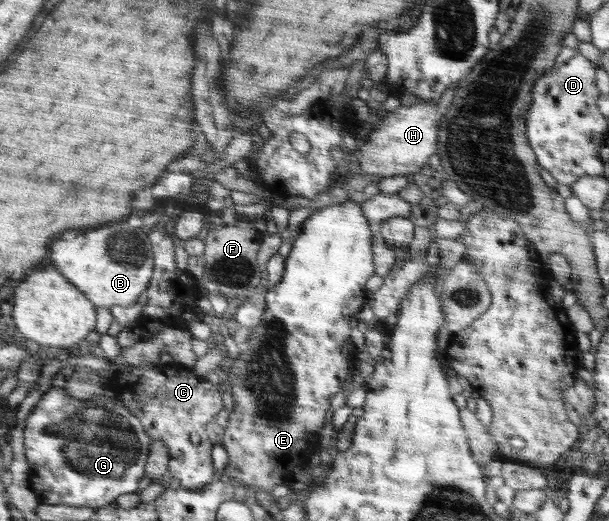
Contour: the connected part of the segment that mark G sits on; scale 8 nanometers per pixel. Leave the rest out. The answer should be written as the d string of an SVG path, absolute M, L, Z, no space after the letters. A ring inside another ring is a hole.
M51 389L28 415L24 437L30 487L42 505L113 505L120 495L136 492L146 475L150 436L122 403L74 399L62 389Z

